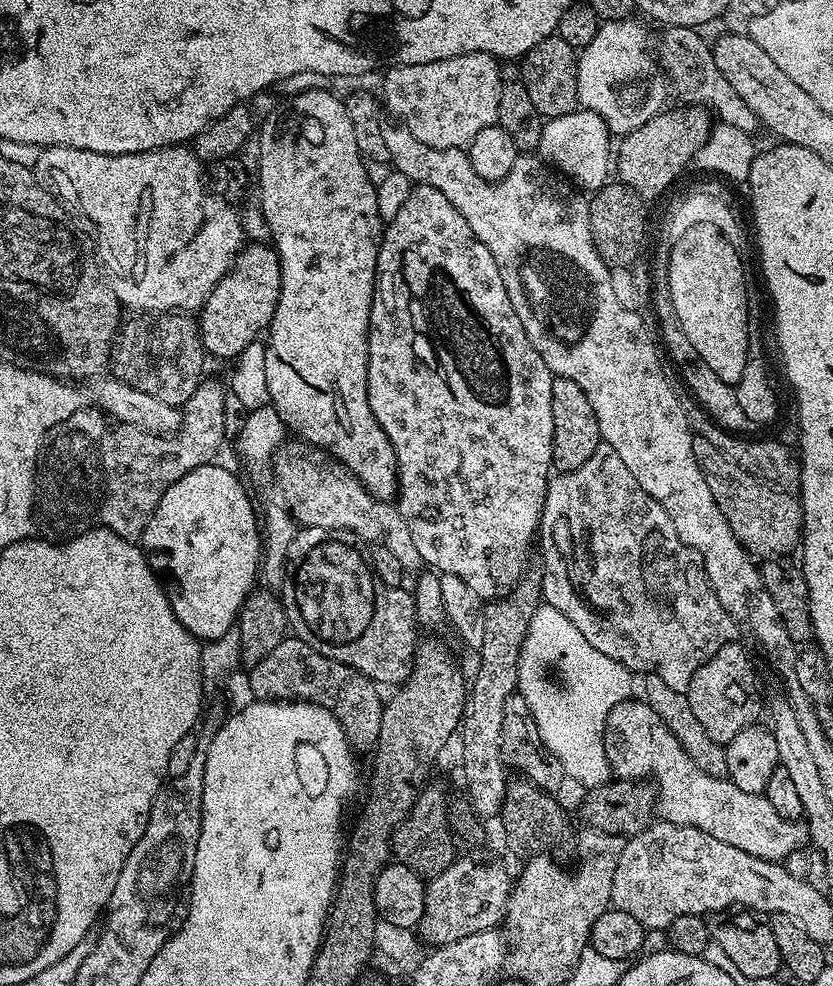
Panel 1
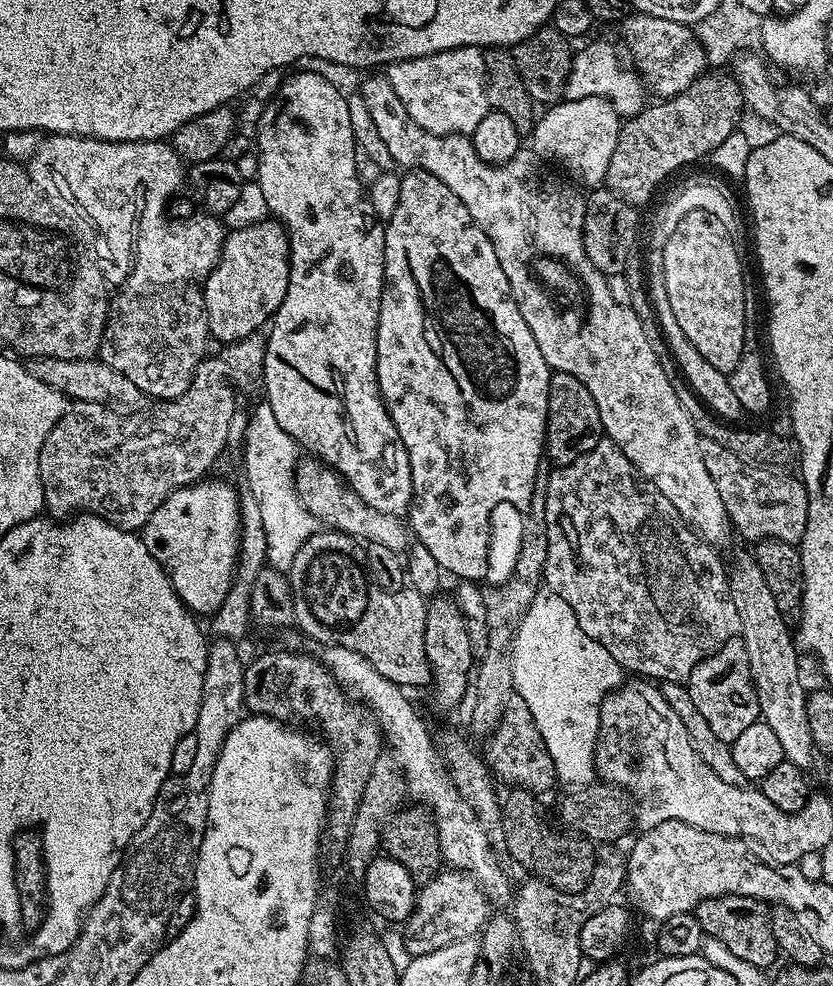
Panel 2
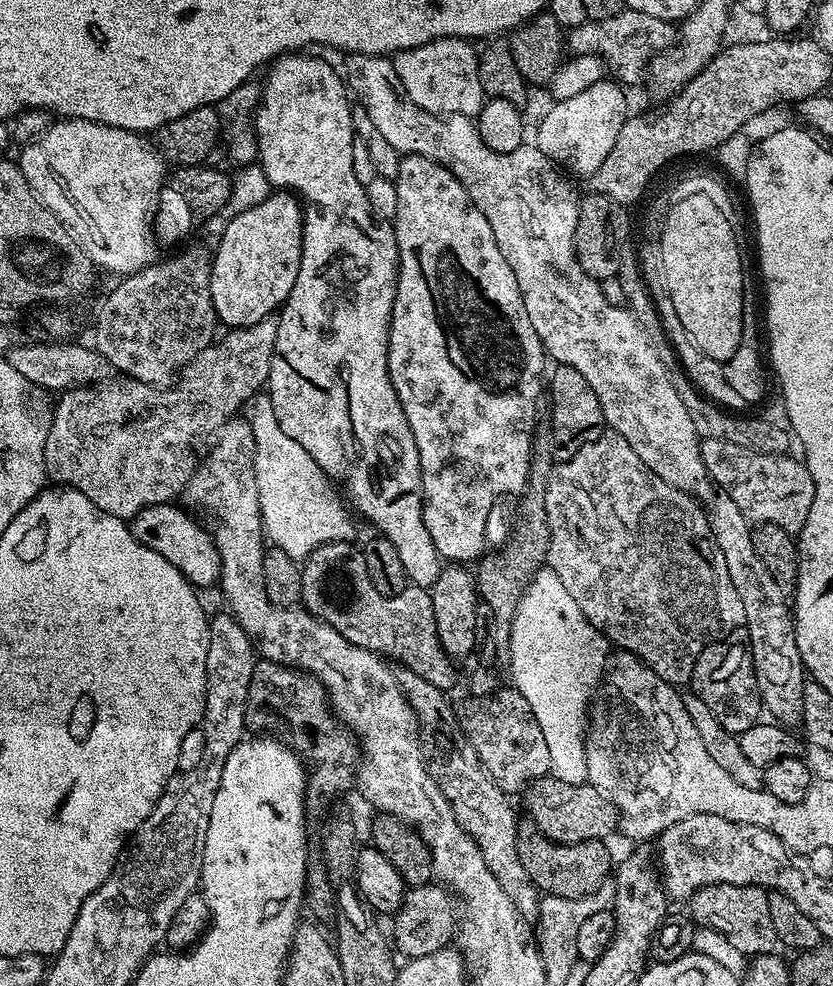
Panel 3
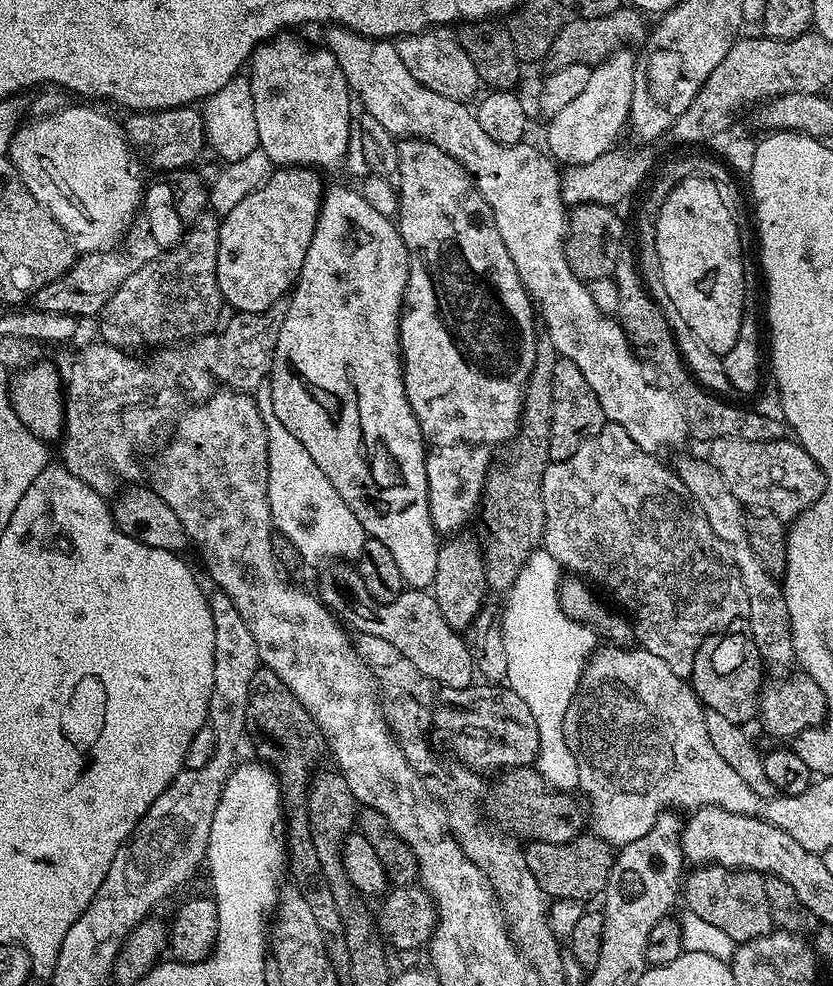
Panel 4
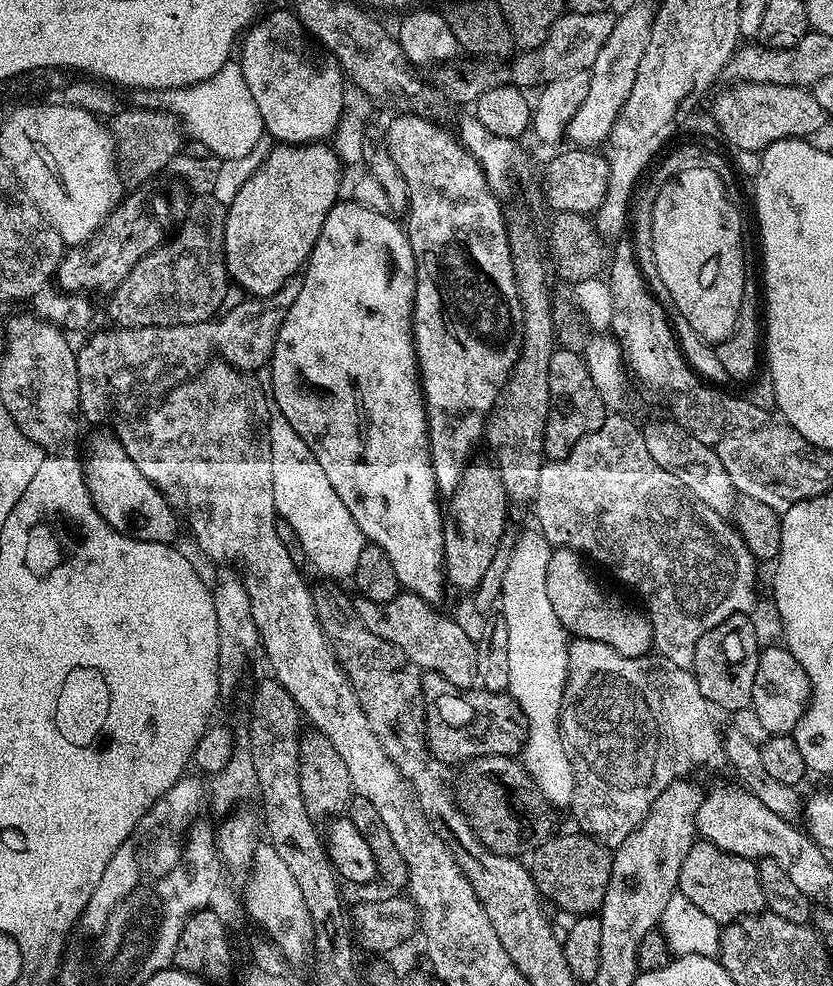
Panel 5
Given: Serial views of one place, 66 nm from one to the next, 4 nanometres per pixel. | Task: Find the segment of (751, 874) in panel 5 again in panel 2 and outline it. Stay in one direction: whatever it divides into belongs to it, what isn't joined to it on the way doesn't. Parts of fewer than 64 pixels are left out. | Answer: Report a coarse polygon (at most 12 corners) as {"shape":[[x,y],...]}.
{"shape":[[749,896],[706,898],[705,936],[750,966],[778,957],[772,914]]}

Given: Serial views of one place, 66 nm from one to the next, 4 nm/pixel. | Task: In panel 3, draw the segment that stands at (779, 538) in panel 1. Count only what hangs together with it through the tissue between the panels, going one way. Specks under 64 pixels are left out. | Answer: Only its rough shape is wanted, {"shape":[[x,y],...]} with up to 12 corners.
{"shape":[[701,439],[711,483],[753,525],[798,534],[803,459]]}

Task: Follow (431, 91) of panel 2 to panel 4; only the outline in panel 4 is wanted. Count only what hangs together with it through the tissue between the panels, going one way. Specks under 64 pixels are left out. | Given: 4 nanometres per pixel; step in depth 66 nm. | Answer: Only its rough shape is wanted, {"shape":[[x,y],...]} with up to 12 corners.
{"shape":[[451,27],[399,37],[398,58],[434,94],[465,102],[480,76]]}

